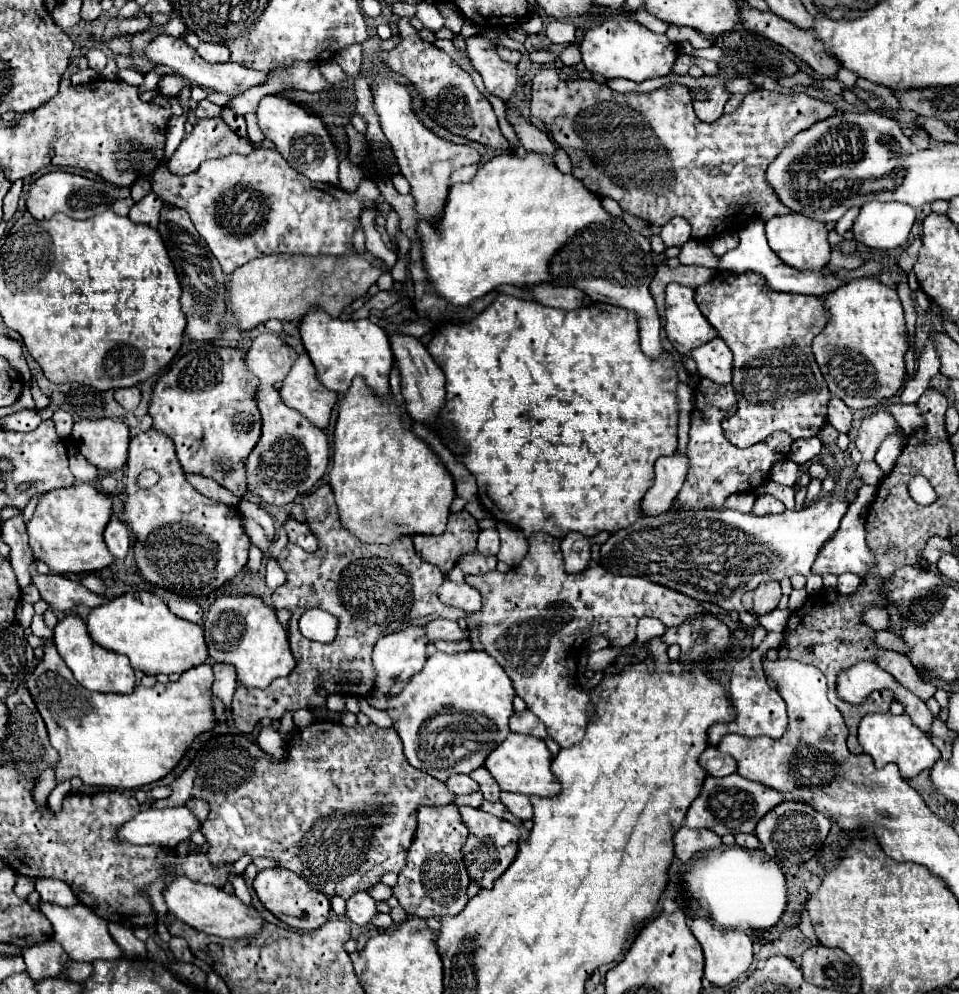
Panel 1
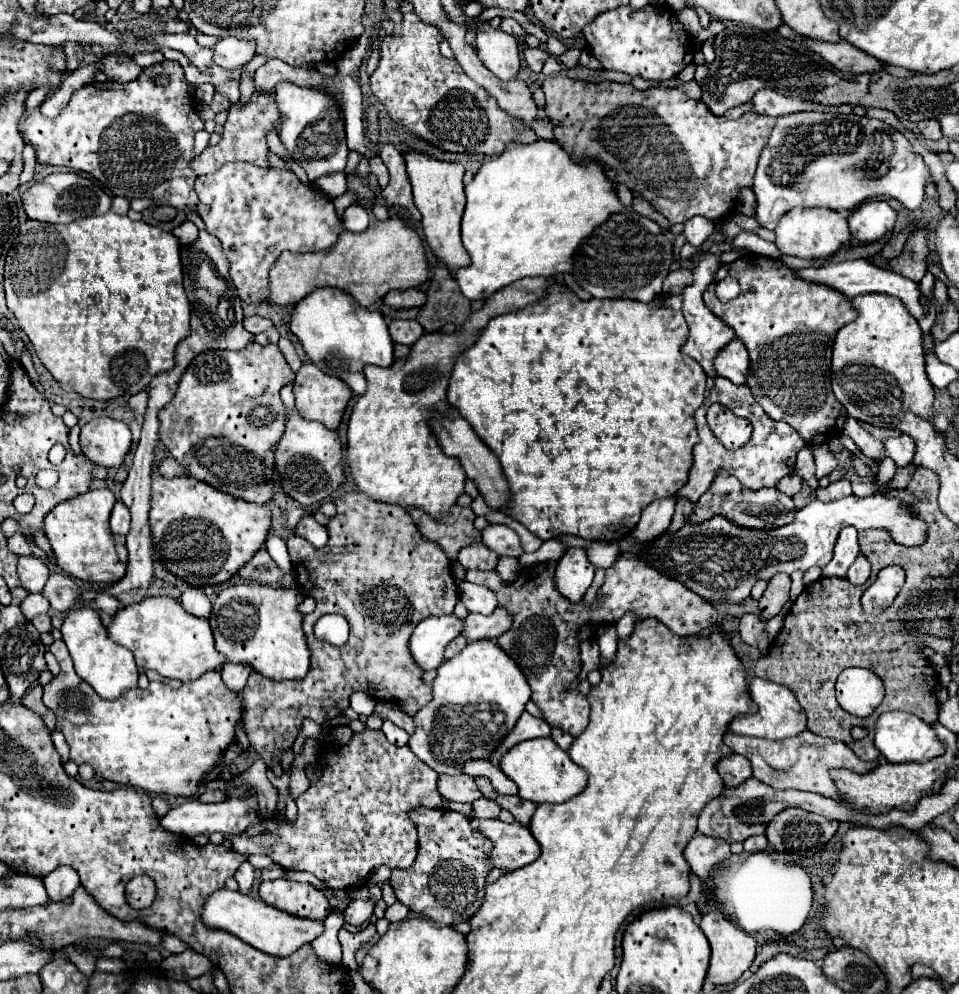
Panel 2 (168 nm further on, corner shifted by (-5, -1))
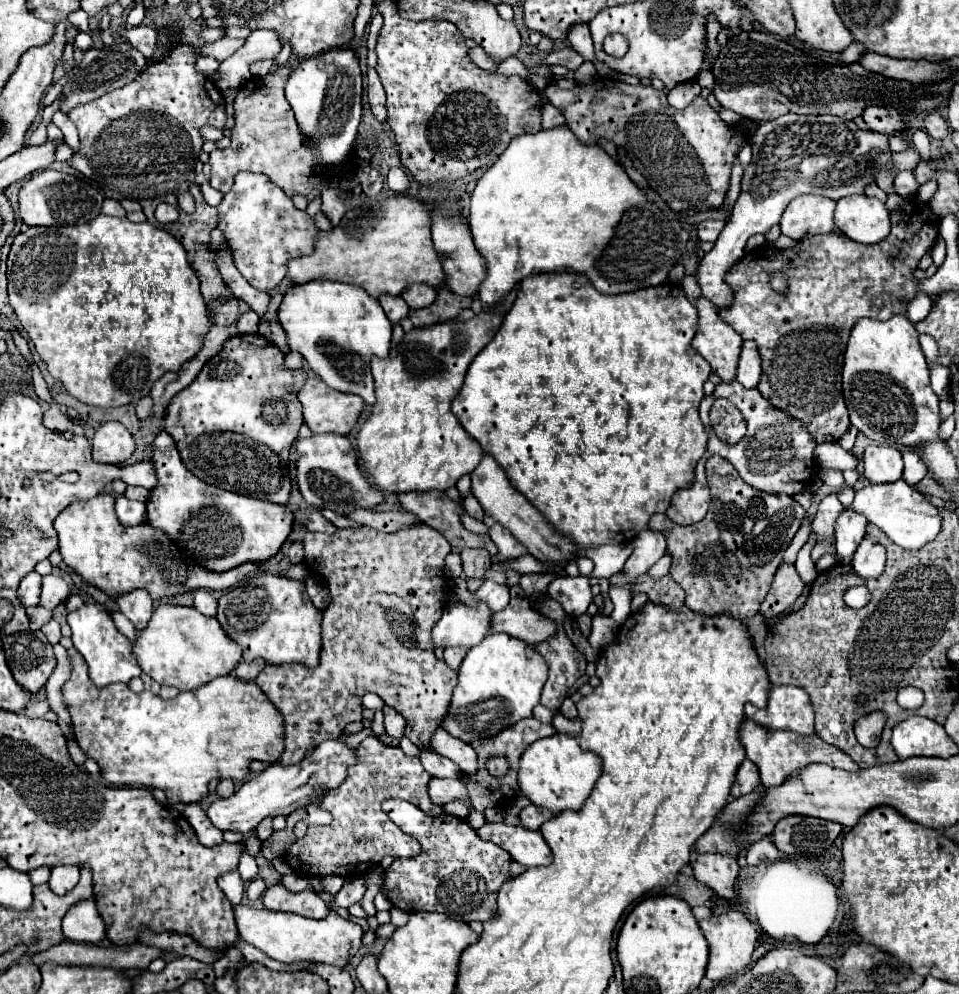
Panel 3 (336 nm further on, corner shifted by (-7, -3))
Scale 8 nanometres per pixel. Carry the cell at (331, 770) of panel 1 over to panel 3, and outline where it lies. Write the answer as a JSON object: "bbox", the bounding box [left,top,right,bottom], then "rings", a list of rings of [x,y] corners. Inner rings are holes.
{"bbox":[286,736,442,878],"rings":[[[376,736],[362,740],[358,746],[358,764],[350,766],[346,782],[330,790],[320,808],[328,810],[334,820],[330,826],[308,826],[308,834],[298,840],[286,856],[286,862],[300,876],[328,876],[338,874],[342,878],[364,876],[372,864],[378,864],[384,856],[412,858],[420,854],[418,840],[406,836],[380,808],[382,800],[402,798],[424,810],[426,814],[442,814],[442,806],[428,798],[430,774],[422,768],[418,758],[406,756],[400,748],[384,746]]]}

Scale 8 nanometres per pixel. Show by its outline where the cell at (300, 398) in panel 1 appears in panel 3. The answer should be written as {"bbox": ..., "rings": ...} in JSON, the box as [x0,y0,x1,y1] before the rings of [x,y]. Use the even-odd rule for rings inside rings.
{"bbox":[298,376,364,436],"rings":[[[310,376],[306,380],[306,384],[302,386],[302,390],[298,392],[298,400],[304,406],[304,422],[308,424],[308,428],[314,434],[340,434],[340,436],[348,436],[350,430],[356,426],[362,410],[364,410],[364,400],[356,394],[344,394],[338,392],[334,388],[328,388],[318,376]]]}

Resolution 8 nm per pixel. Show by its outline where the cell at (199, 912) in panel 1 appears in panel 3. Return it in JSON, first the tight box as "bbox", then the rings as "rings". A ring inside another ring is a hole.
{"bbox":[234,906,362,968],"rings":[[[234,906],[234,918],[238,926],[238,934],[242,940],[250,942],[252,946],[266,952],[270,958],[292,964],[292,962],[326,962],[332,966],[344,968],[348,960],[360,950],[362,946],[362,926],[342,918],[338,912],[328,912],[324,920],[310,920],[304,916],[294,916],[286,912],[270,912],[270,910],[256,910],[248,906]]]}

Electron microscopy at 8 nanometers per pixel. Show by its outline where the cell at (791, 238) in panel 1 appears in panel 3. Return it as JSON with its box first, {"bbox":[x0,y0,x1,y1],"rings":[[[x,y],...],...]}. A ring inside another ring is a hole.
{"bbox":[782,194,836,240],"rings":[[[814,194],[798,196],[788,204],[782,214],[782,234],[792,240],[802,240],[804,236],[834,232],[834,208],[836,202],[830,198]]]}

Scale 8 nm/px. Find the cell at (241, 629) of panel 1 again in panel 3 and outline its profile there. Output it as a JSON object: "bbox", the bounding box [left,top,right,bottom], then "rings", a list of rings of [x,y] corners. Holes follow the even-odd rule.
{"bbox":[216,572,322,668],"rings":[[[260,572],[254,576],[254,580],[256,588],[252,584],[234,588],[218,600],[216,618],[226,634],[242,646],[242,660],[252,662],[256,658],[264,658],[270,664],[300,662],[314,668],[322,648],[322,612],[310,598],[304,598],[304,582],[272,572]]]}

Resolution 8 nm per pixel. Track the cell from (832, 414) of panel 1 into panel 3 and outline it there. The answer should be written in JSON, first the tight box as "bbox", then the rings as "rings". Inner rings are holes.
{"bbox":[864,446,902,484],"rings":[[[868,446],[864,452],[864,476],[870,484],[886,484],[902,478],[902,454],[890,446]]]}

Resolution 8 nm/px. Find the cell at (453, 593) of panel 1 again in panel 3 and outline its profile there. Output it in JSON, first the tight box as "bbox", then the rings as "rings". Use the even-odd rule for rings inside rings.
{"bbox":[476,580,508,612],"rings":[[[484,580],[484,584],[476,590],[476,596],[486,602],[494,612],[500,612],[508,606],[508,586],[496,584],[494,580]]]}

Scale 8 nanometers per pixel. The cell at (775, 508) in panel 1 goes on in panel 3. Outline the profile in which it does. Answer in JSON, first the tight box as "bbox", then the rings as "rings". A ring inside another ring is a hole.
{"bbox":[650,456,806,620],"rings":[[[712,456],[706,462],[708,488],[712,492],[712,504],[704,520],[692,526],[676,526],[666,514],[654,514],[650,528],[664,534],[666,552],[672,556],[670,578],[678,582],[686,592],[686,606],[700,614],[728,612],[738,620],[752,618],[760,602],[764,602],[774,574],[782,562],[782,554],[800,528],[806,512],[788,494],[768,494],[748,486],[736,472],[736,468],[722,456]],[[722,544],[722,554],[710,564],[710,572],[694,574],[694,560],[712,556],[712,546]]]}

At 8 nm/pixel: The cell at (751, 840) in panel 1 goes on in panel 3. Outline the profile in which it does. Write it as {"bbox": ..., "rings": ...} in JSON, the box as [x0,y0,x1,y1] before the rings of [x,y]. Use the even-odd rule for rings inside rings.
{"bbox":[746,838,780,866],"rings":[[[762,838],[760,842],[752,844],[748,848],[748,854],[746,854],[748,866],[758,866],[762,862],[774,862],[778,858],[780,858],[780,850],[772,844],[770,838]]]}

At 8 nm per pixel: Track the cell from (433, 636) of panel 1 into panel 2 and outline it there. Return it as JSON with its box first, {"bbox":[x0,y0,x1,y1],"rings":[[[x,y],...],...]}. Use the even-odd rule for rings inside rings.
{"bbox":[462,608,512,642],"rings":[[[496,608],[488,616],[468,614],[464,620],[462,636],[466,636],[466,640],[470,640],[470,642],[494,640],[500,634],[504,634],[510,628],[510,624],[512,624],[512,618],[508,616],[508,612],[504,608]]]}

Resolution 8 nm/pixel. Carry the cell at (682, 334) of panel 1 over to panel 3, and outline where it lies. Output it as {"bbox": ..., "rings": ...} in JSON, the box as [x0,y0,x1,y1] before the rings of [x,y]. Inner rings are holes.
{"bbox":[692,298,744,382],"rings":[[[698,298],[698,316],[700,324],[692,346],[704,356],[722,382],[732,382],[744,342],[742,336],[720,320],[718,310],[706,298]]]}

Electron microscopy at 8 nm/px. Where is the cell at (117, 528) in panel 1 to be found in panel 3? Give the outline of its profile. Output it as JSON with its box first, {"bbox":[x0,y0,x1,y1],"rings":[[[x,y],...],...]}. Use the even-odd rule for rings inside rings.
{"bbox":[116,496,146,526],"rings":[[[116,496],[116,514],[124,526],[136,526],[146,522],[146,506],[126,496]]]}

